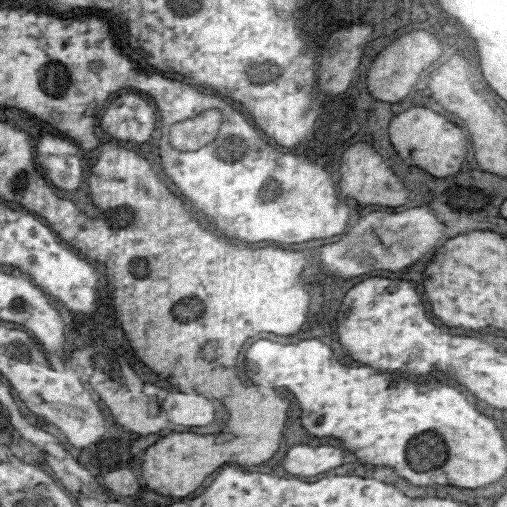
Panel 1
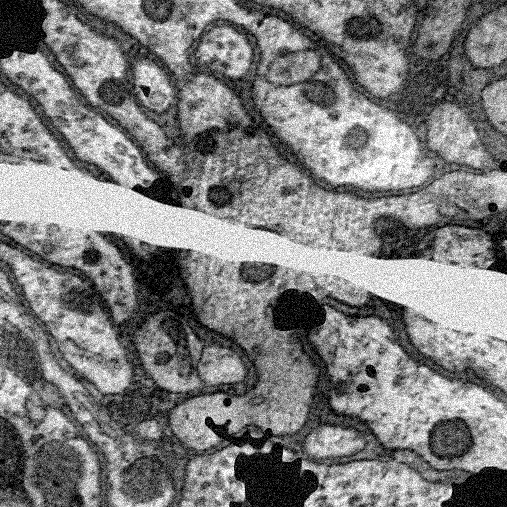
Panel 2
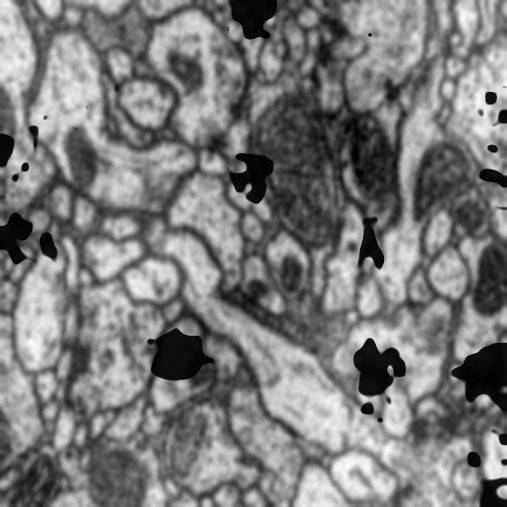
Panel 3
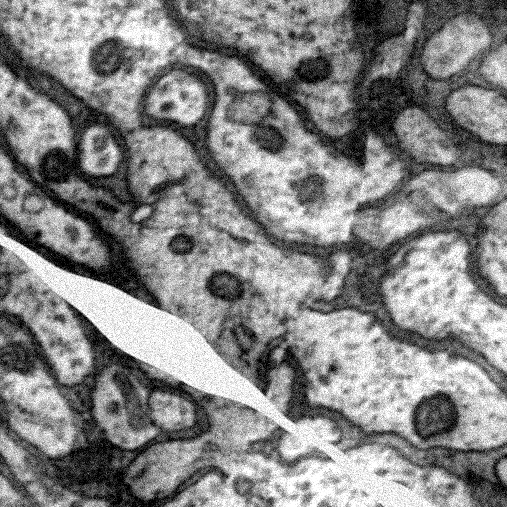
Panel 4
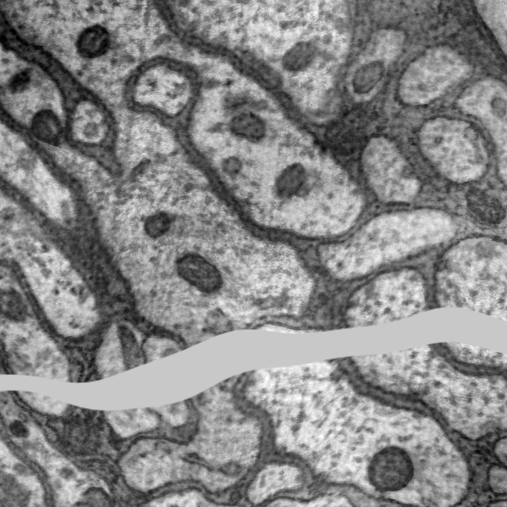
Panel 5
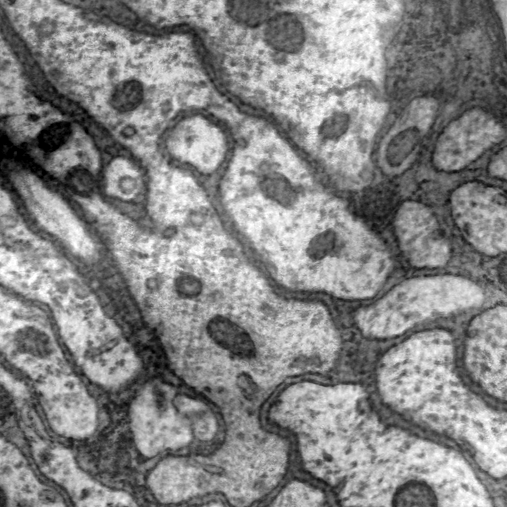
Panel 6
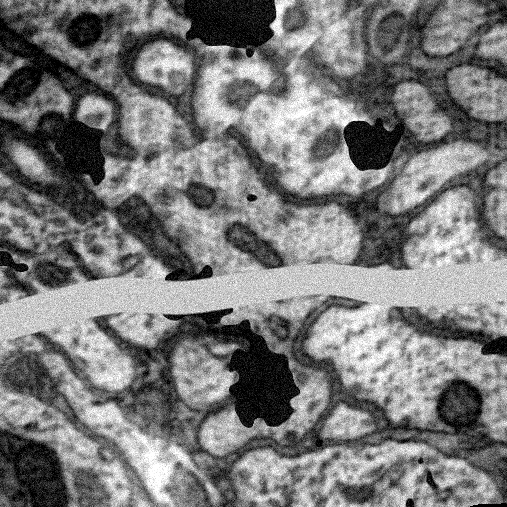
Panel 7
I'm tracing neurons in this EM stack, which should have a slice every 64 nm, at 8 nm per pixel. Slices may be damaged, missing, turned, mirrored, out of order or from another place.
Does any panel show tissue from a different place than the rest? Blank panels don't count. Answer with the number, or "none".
3

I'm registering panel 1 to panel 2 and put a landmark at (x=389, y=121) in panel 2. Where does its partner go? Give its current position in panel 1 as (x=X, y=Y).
(x=299, y=172)

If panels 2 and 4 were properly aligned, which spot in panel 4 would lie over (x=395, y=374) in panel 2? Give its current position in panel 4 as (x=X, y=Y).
(x=373, y=358)

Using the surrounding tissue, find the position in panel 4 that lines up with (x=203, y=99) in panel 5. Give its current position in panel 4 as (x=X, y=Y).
(x=219, y=109)

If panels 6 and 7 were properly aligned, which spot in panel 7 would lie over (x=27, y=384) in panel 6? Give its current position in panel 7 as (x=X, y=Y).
(x=59, y=350)

